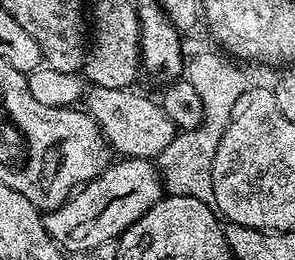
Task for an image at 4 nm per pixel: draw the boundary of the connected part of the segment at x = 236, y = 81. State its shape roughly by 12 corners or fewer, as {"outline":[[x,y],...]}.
{"outline":[[219,50],[186,63],[204,119],[158,156],[163,190],[214,204],[218,141],[250,86]]}

